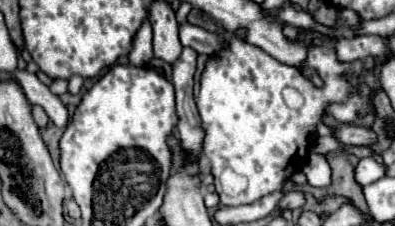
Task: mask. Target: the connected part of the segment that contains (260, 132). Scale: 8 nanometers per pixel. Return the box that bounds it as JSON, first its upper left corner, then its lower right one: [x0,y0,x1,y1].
[195,25,363,205]

